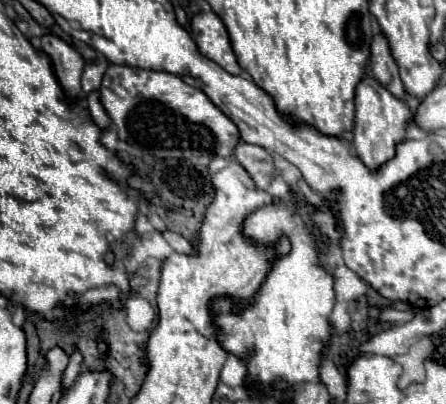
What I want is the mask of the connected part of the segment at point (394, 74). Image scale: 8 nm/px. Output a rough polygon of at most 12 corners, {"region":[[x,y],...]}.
{"region":[[383,33],[371,41],[369,69],[395,97],[405,97]]}

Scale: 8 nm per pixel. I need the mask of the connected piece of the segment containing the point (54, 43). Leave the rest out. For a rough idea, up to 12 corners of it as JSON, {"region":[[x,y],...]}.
{"region":[[41,37],[61,87],[77,97],[85,59],[61,37]]}

